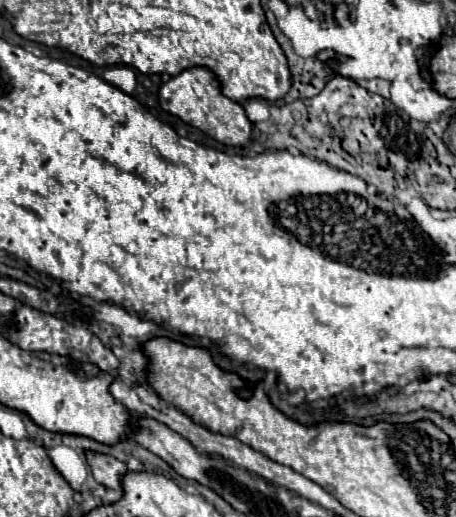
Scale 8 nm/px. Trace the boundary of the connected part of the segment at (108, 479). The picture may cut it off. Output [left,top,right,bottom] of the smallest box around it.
[87,452,129,492]

